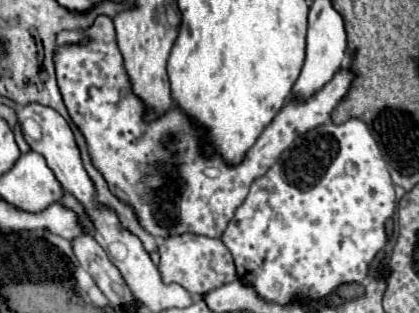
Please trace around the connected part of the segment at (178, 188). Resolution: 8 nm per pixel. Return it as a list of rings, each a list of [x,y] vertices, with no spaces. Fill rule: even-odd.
[[[98,17],[86,35],[92,39],[90,45],[58,47],[56,75],[60,93],[74,125],[86,137],[90,157],[104,175],[110,191],[134,209],[138,221],[150,235],[162,239],[180,233],[222,237],[236,209],[244,203],[252,181],[262,177],[298,135],[328,121],[332,109],[346,95],[352,81],[350,69],[342,67],[334,81],[308,101],[288,101],[262,131],[244,161],[236,167],[228,167],[218,155],[212,155],[210,159],[202,157],[200,139],[204,131],[178,107],[158,121],[142,121],[144,105],[130,93],[124,61],[116,47],[112,19]]]

